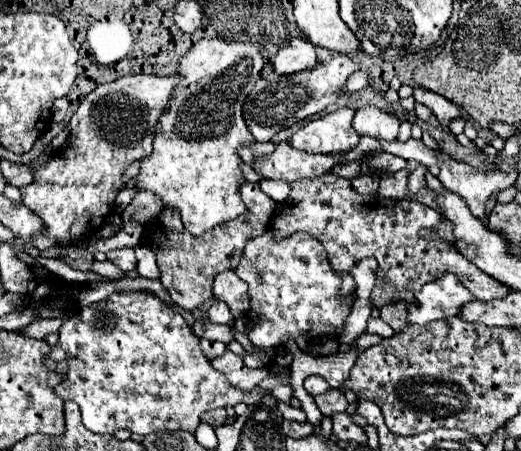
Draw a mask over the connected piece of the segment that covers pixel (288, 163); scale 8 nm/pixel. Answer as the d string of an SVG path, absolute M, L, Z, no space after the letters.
M280 141L276 143L274 153L254 159L254 171L266 179L284 179L292 183L298 179L310 179L328 173L334 165L340 163L342 155L344 153L310 155L294 149L288 141Z

